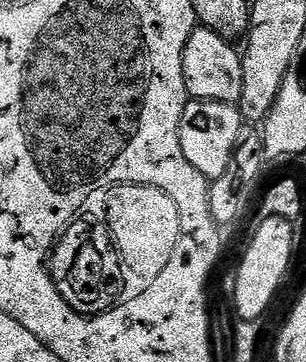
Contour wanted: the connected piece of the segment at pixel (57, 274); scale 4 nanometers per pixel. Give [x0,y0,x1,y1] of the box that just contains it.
[48,234,126,317]

